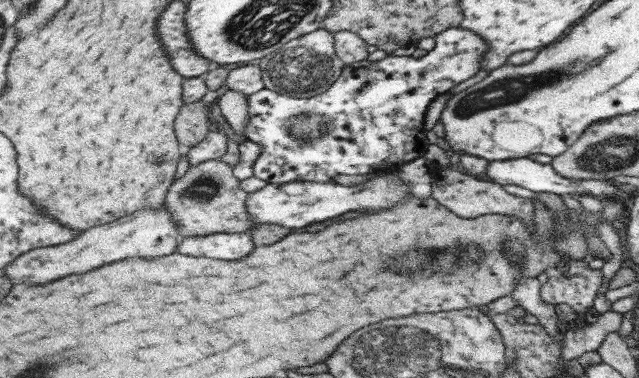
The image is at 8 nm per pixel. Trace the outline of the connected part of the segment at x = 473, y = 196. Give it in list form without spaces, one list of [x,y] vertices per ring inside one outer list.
[[[428,163],[429,172],[432,180],[432,195],[445,207],[449,207],[453,213],[457,213],[459,217],[481,217],[483,213],[495,213],[498,215],[507,215],[518,218],[523,226],[532,227],[534,217],[532,199],[522,199],[515,197],[511,193],[507,193],[501,185],[492,182],[491,180],[479,180],[471,175],[461,173],[455,166],[439,167],[434,163]]]

